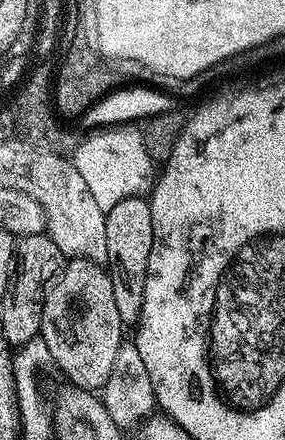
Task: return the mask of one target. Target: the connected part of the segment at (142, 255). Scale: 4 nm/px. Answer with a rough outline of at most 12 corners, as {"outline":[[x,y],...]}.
{"outline":[[151,206],[105,213],[107,271],[122,325],[140,321],[153,245]]}

